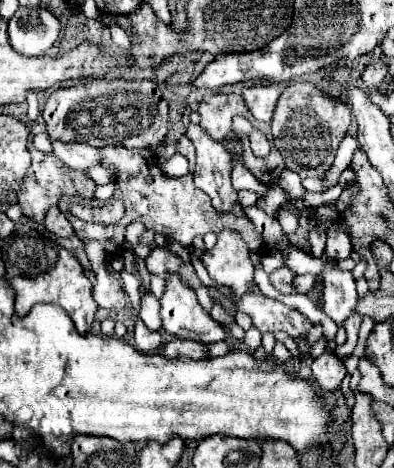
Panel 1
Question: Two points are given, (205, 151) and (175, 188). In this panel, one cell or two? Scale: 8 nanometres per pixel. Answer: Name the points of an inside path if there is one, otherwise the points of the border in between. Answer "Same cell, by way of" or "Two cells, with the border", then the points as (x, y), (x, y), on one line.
Two cells, with the border (186, 135), (194, 144), (196, 152), (195, 171), (193, 172), (194, 183), (198, 189), (201, 189), (210, 197), (212, 207), (218, 213), (225, 214)

